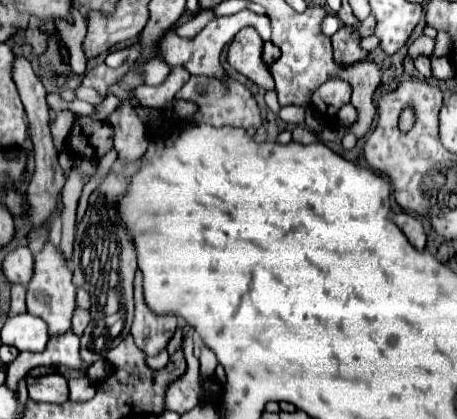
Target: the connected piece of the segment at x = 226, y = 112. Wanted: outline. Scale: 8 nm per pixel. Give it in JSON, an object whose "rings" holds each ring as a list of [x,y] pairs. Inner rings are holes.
{"rings":[[[191,76],[189,82],[177,92],[175,100],[185,100],[185,102],[193,102],[199,106],[199,110],[193,114],[191,118],[191,124],[211,124],[211,126],[233,126],[233,128],[243,128],[247,132],[251,130],[257,130],[261,126],[261,114],[259,114],[259,108],[257,108],[257,102],[253,100],[251,92],[237,80],[233,78],[213,78],[213,82],[207,86],[209,88],[209,96],[203,96],[203,94],[197,94],[197,86],[199,84],[207,84],[207,80],[203,76]]]}

